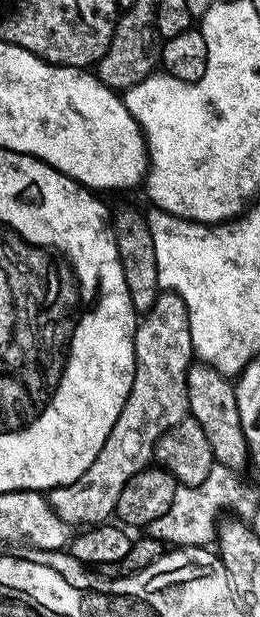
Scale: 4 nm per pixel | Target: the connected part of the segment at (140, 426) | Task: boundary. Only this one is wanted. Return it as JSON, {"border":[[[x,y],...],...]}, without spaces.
{"border":[[[173,292],[159,293],[156,304],[145,311],[143,318],[146,319],[143,322],[141,319],[134,331],[132,388],[128,400],[124,400],[124,408],[120,408],[120,416],[116,416],[116,424],[112,424],[112,432],[108,432],[108,440],[104,440],[104,448],[100,448],[100,456],[92,460],[92,468],[80,480],[49,491],[50,506],[72,528],[105,523],[109,519],[106,517],[114,514],[124,484],[151,465],[154,445],[160,436],[187,417],[190,405],[186,373],[196,355],[184,300]]]}

